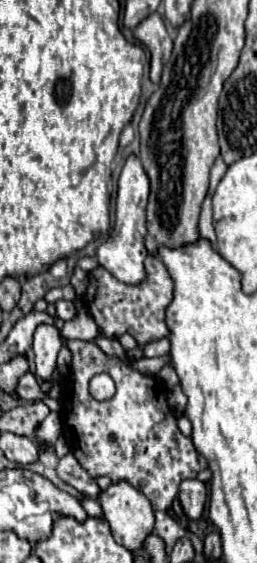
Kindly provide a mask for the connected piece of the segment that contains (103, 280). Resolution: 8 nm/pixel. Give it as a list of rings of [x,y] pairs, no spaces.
[[[153,254],[147,256],[145,270],[147,280],[135,286],[119,282],[113,274],[109,274],[101,266],[89,272],[89,288],[85,294],[85,304],[89,314],[101,326],[101,334],[105,338],[119,338],[125,332],[129,332],[139,342],[139,346],[145,346],[151,340],[169,336],[169,330],[165,326],[165,308],[173,300],[173,280],[165,264]]]

